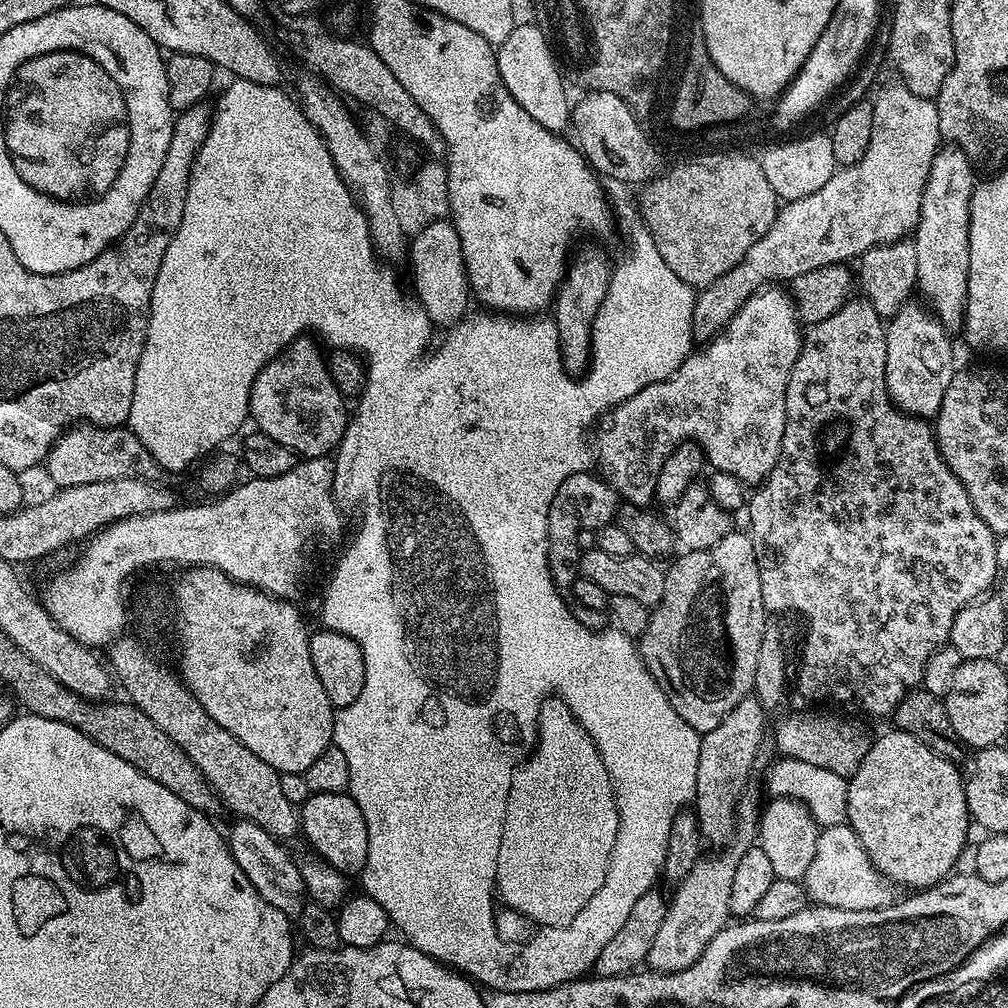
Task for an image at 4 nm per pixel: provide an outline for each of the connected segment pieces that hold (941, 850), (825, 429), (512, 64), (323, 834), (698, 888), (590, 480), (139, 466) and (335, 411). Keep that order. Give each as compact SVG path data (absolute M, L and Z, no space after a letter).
M899 730L891 731L873 739L866 758L862 758L858 770L848 780L846 823L854 830L858 842L862 842L862 850L866 850L881 876L892 882L901 880L912 887L909 889L923 890L945 879L964 852L970 825L964 777L953 761L934 754L934 750L918 742L918 738Z
M850 298L840 307L837 312L830 314L828 318L822 318L822 322L811 325L803 333L800 353L794 362L794 366L790 370L790 378L786 382L786 426L782 434L782 450L780 451L780 461L775 464L770 470L770 474L764 479L763 484L755 489L756 492L747 497L746 513L748 512L748 524L750 535L758 545L762 555L760 561L760 581L762 582L762 602L764 603L765 613L772 612L797 612L804 619L804 624L808 627L808 633L805 634L804 640L808 645L804 648L804 665L796 672L796 684L800 687L800 692L808 700L829 700L832 704L853 704L860 712L865 712L868 716L888 716L891 717L896 711L896 707L902 702L902 698L908 695L909 691L915 689L924 678L924 663L930 658L930 654L934 654L940 648L945 647L949 643L948 635L954 624L954 618L968 604L973 604L975 600L981 599L989 591L988 588L997 583L998 571L996 572L996 543L998 537L992 532L986 522L982 522L982 518L978 514L978 510L974 510L974 502L970 502L970 498L966 494L966 486L962 486L962 482L958 482L958 478L954 474L954 470L950 470L946 466L946 462L940 453L940 446L936 443L936 434L933 425L927 419L910 416L907 412L900 411L891 400L888 399L888 387L886 386L886 327L885 321L874 310L874 306L866 298Z
M513 30L510 38L498 45L496 61L506 90L510 90L514 102L518 102L518 106L522 106L522 110L526 110L526 114L538 122L538 126L546 126L546 130L557 134L569 127L570 100L568 104L568 96L564 93L566 80L550 41L543 37L540 30Z
M335 792L309 795L300 808L301 831L311 848L321 859L334 866L345 876L362 872L369 853L369 832L361 807L354 802L351 793Z
M745 791L744 795L740 797L740 802L736 805L734 831L731 833L727 843L717 851L721 852L717 856L705 855L697 860L694 868L690 870L690 874L686 874L686 878L679 881L679 884L675 887L677 888L676 894L670 898L666 918L662 918L662 927L660 927L658 935L654 938L654 946L650 946L650 954L646 964L651 971L677 972L678 970L686 970L686 966L698 962L698 958L704 953L706 946L710 946L710 938L714 938L714 934L718 934L724 929L725 924L729 923L730 886L734 882L734 870L738 866L738 858L742 858L742 854L746 854L746 850L753 847L758 840L758 825L762 806L760 806L759 794L752 791Z
M591 471L570 474L570 478L566 478L562 486L558 486L558 494L554 494L554 502L550 502L548 555L553 561L562 559L567 554L568 548L575 546L576 539L580 536L580 528L599 530L616 519L616 513L622 503L621 497L616 495L616 489L607 479L592 475Z
M81 422L56 439L46 457L48 476L57 489L86 486L92 482L110 482L135 476L155 477L158 472L156 459L144 449L140 439L127 427L99 428L97 424Z
M311 335L299 336L280 355L272 357L272 361L254 378L254 386L250 390L248 410L251 423L256 423L253 425L259 431L274 438L274 442L282 442L282 446L286 446L300 458L328 456L344 437L350 419L350 408L344 405L347 404L346 398L328 373L328 361L325 353L320 353L319 347L321 345Z

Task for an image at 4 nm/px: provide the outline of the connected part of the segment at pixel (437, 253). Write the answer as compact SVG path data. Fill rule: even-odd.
M444 218L429 221L421 227L417 236L411 237L410 256L411 252L412 284L416 287L414 296L424 305L433 325L451 326L464 319L469 311L470 289L462 258L462 242L455 226Z

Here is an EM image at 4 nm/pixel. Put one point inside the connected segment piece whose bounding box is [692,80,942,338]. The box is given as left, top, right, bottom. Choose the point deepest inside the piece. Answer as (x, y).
(877, 200)

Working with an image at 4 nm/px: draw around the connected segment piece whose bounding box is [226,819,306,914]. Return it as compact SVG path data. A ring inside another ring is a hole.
M237 819L235 823L226 836L228 848L250 884L275 909L283 908L289 914L297 913L306 900L305 882L299 863L286 852L283 843L256 823L242 819Z

